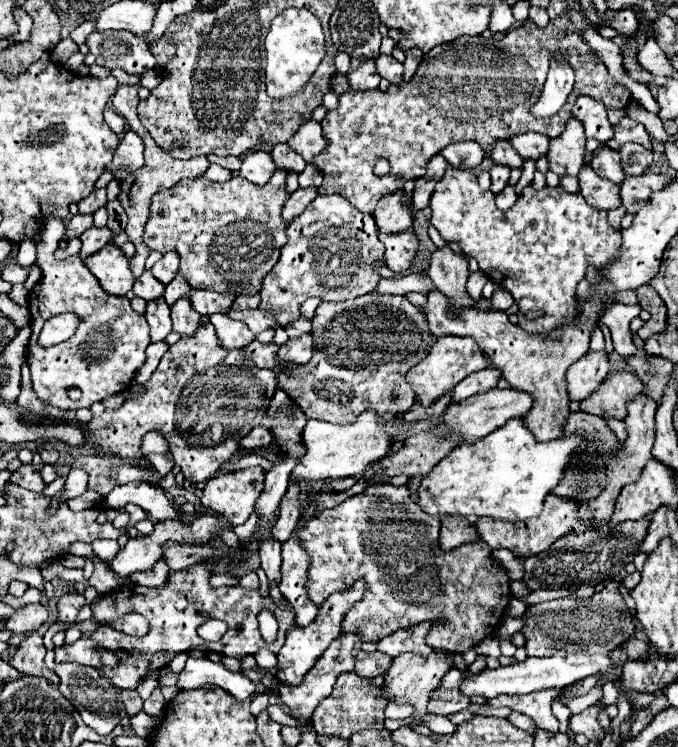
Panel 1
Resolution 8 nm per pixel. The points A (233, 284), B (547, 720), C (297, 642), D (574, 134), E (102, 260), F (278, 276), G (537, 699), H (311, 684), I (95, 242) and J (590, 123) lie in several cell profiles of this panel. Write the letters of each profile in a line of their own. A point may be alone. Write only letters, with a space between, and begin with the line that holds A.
A
B G
C
D
E
F
H
I
J

